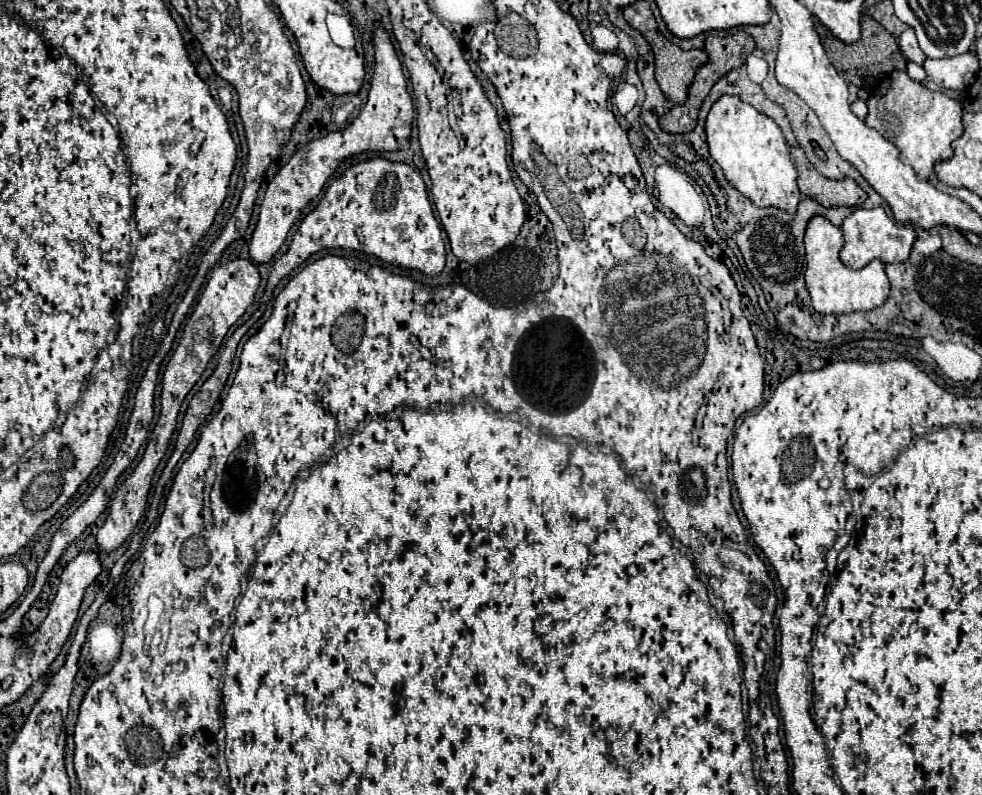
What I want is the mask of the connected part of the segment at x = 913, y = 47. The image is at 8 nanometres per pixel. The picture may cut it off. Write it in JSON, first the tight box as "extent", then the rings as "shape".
{"extent":[899,27,925,65],"shape":[[[911,27],[901,33],[901,37],[899,37],[899,49],[903,51],[903,55],[905,55],[909,61],[913,61],[913,63],[917,63],[917,65],[923,65],[925,53],[921,51],[921,47],[919,47],[919,43],[917,43],[917,37],[915,37],[915,33],[913,33]]]}

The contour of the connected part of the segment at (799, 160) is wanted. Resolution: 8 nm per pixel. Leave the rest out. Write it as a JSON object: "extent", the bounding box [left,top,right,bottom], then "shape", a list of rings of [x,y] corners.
{"extent":[791,147,867,207],"shape":[[[791,147],[791,159],[795,169],[799,171],[797,183],[803,195],[809,195],[825,207],[861,207],[865,203],[867,193],[853,179],[831,181],[821,177],[809,165],[801,147]]]}

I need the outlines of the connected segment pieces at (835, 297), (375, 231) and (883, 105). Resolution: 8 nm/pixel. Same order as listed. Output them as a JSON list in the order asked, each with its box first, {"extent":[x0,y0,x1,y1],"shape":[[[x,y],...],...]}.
[{"extent":[805,217,891,315],"shape":[[[813,217],[807,225],[805,233],[805,261],[807,261],[807,271],[805,271],[805,281],[813,309],[823,315],[845,315],[853,311],[871,311],[875,307],[881,307],[887,297],[891,283],[885,275],[885,265],[881,261],[871,261],[867,267],[853,271],[845,267],[839,261],[839,251],[841,251],[841,241],[843,233],[839,227],[831,225],[825,217]]]},{"extent":[267,157,445,293],"shape":[[[383,157],[365,161],[365,163],[357,163],[357,165],[349,167],[339,179],[331,181],[321,203],[299,225],[287,253],[283,257],[279,257],[279,261],[275,261],[273,271],[269,275],[269,283],[267,283],[267,289],[271,289],[269,293],[273,293],[275,285],[283,277],[287,277],[293,269],[297,269],[301,263],[305,263],[313,253],[317,253],[321,249],[333,249],[333,247],[363,251],[385,263],[391,263],[397,267],[407,267],[407,269],[417,269],[429,277],[439,275],[445,267],[445,243],[441,237],[439,223],[435,221],[421,175],[415,173],[415,169],[405,163],[393,163]]]},{"extent":[865,71,963,179],"shape":[[[893,71],[887,81],[881,81],[867,99],[869,113],[865,123],[877,129],[887,141],[895,143],[903,163],[911,165],[919,179],[929,179],[933,165],[953,157],[951,143],[963,135],[963,107],[941,91],[929,91],[919,81],[909,79],[905,71]]]}]

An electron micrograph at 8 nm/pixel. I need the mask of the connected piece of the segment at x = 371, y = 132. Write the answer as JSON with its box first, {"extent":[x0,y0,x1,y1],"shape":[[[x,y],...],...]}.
{"extent":[249,23,413,263],"shape":[[[377,23],[375,29],[375,73],[371,79],[371,91],[369,101],[361,109],[359,117],[343,131],[329,133],[327,137],[313,139],[307,143],[305,149],[297,151],[291,161],[281,167],[281,171],[275,175],[275,179],[269,183],[263,203],[257,227],[251,237],[249,253],[255,263],[269,263],[273,255],[279,251],[279,247],[285,243],[289,229],[299,219],[301,211],[309,205],[311,199],[315,199],[329,177],[335,173],[335,169],[351,155],[361,155],[365,151],[397,151],[403,139],[411,137],[413,129],[413,101],[407,91],[407,81],[403,75],[401,61],[391,45],[389,35],[385,33],[383,25]]]}

